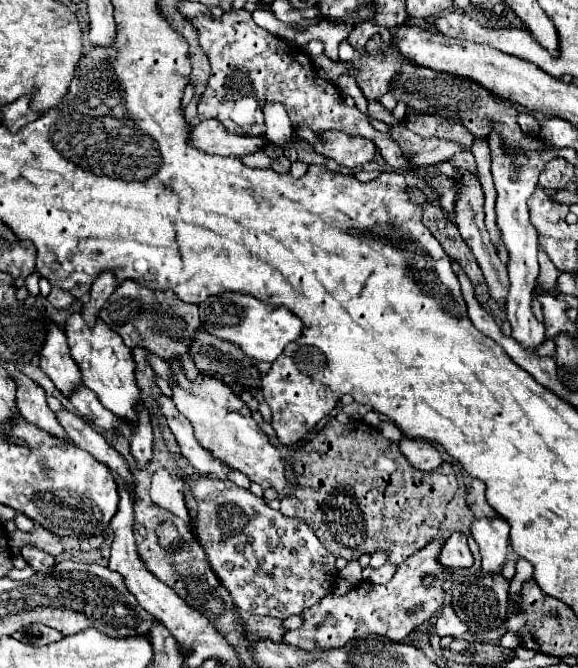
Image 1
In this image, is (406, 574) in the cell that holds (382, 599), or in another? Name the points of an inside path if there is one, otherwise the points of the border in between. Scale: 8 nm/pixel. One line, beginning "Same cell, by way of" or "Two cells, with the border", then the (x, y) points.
Same cell, by way of (383, 600)

